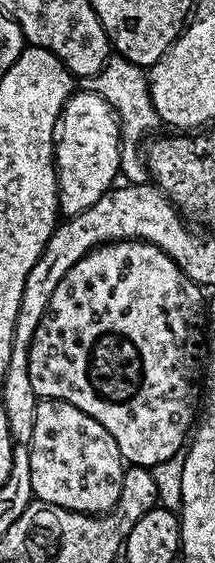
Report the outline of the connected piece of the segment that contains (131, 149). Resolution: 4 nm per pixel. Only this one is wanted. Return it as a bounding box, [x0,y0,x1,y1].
[83,54,163,184]

